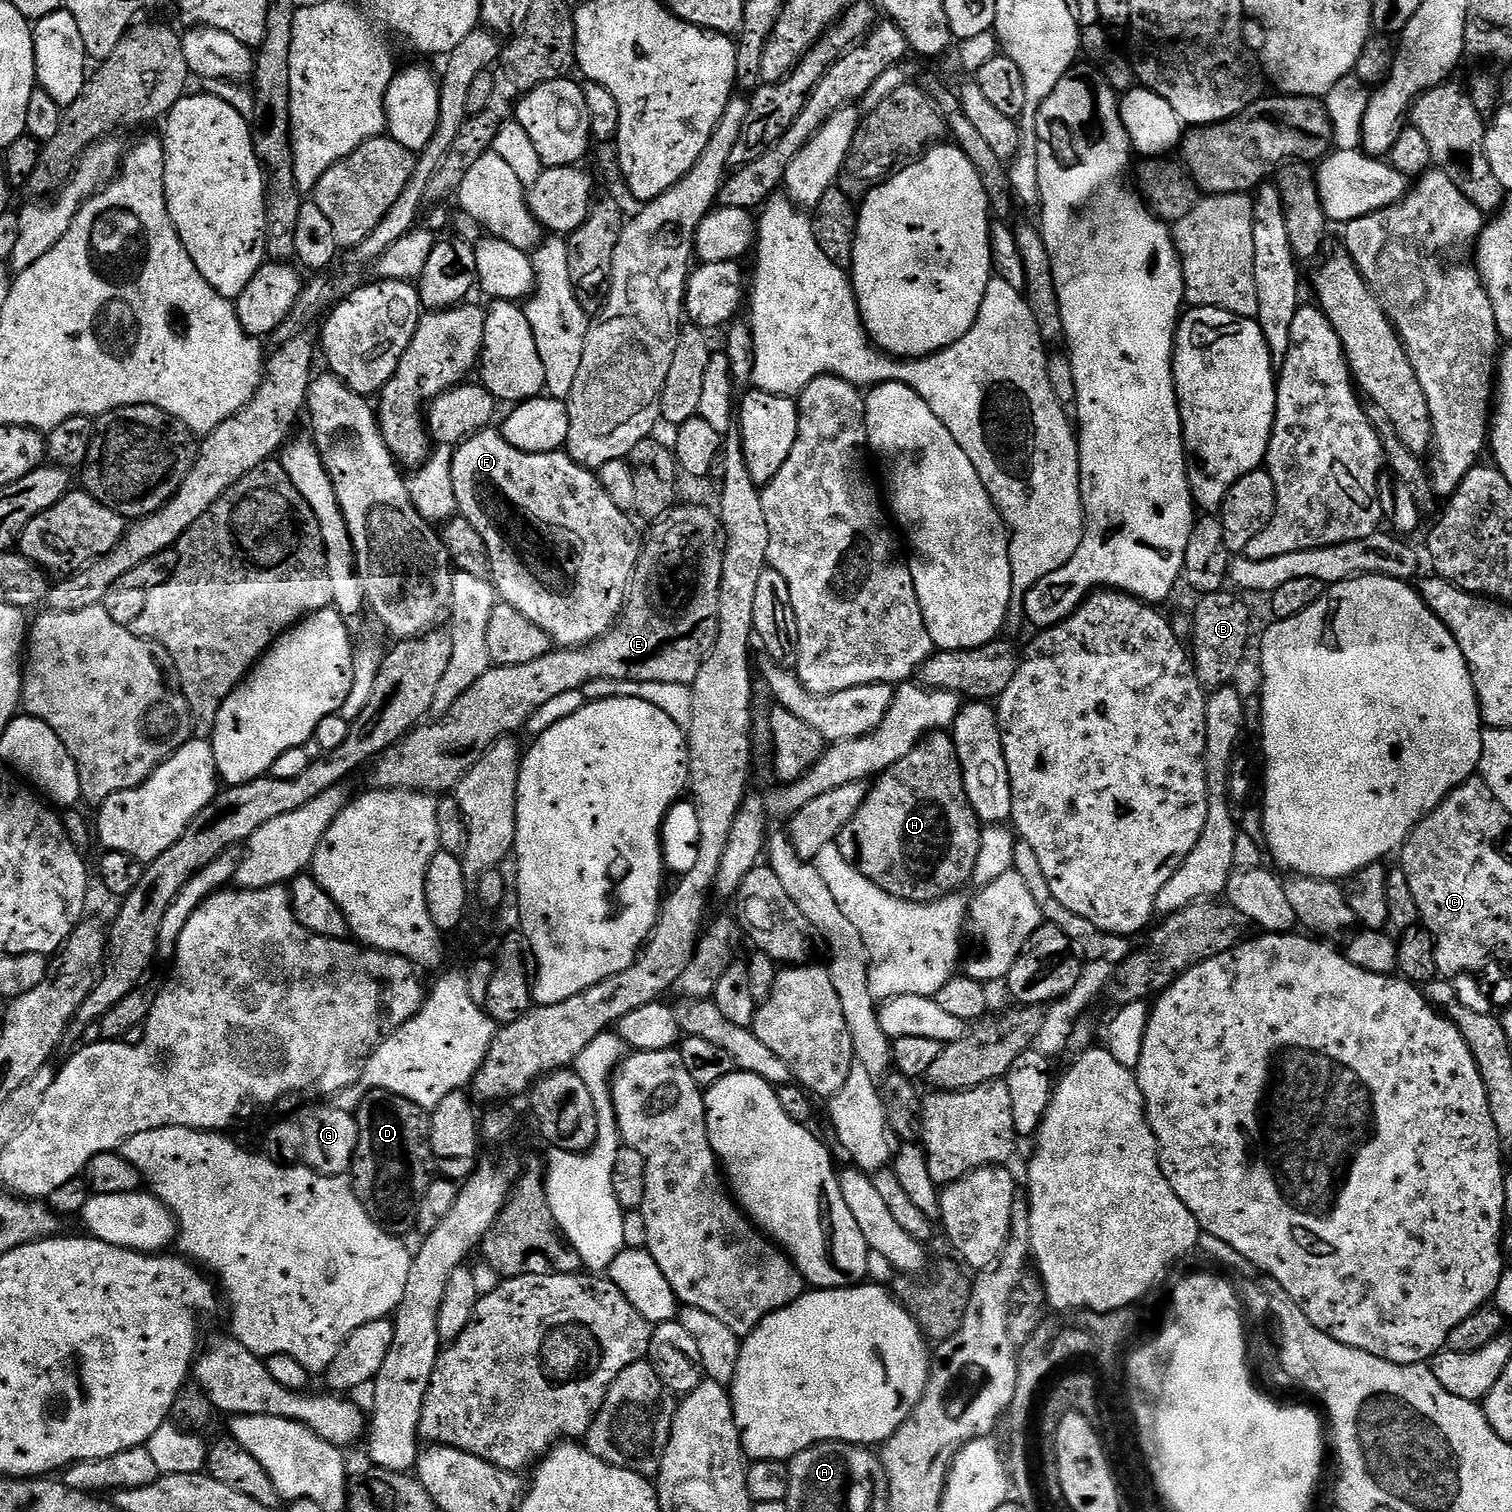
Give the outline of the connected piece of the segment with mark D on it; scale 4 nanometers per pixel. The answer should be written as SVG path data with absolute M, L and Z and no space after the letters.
M372 1090L367 1093L368 1097L365 1098L364 1101L360 1104L360 1109L355 1109L354 1115L356 1117L356 1125L358 1126L358 1146L356 1147L356 1153L354 1154L354 1162L352 1163L352 1171L350 1173L350 1179L352 1181L352 1189L356 1191L356 1197L360 1199L362 1202L362 1206L364 1209L370 1214L370 1218L375 1224L379 1224L381 1228L385 1228L387 1232L390 1233L391 1236L399 1236L401 1238L407 1237L407 1232L410 1233L416 1227L416 1219L418 1218L418 1205L422 1202L422 1198L426 1194L426 1189L430 1186L430 1182L434 1178L434 1161L432 1159L432 1147L430 1146L430 1134L432 1133L432 1122L429 1116L429 1113L422 1106L418 1106L414 1102L410 1102L410 1098L406 1098L405 1096L401 1096L399 1092L381 1092L379 1090Z

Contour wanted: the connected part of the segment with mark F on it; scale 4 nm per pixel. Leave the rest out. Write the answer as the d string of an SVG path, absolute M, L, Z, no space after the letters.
M489 426L482 432L475 432L459 445L452 453L452 477L454 478L454 494L459 515L464 516L474 530L481 535L484 545L488 548L488 566L490 579L496 586L496 595L503 603L514 606L518 614L526 614L534 626L542 626L550 637L553 645L561 648L579 648L582 644L589 644L606 635L612 625L620 618L624 610L624 602L628 599L628 589L632 583L632 575L636 572L636 564L640 561L642 547L642 532L636 529L636 524L629 513L618 510L614 506L614 498L606 494L600 484L599 475L591 468L583 468L574 462L567 454L545 454L531 456L528 452L518 450L506 442L503 431Z

